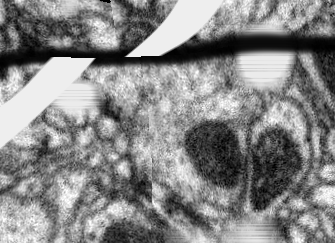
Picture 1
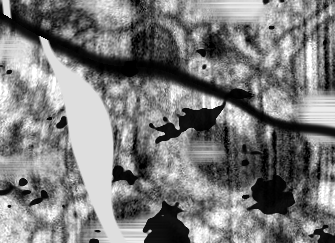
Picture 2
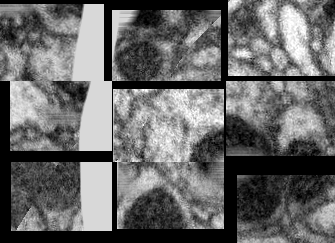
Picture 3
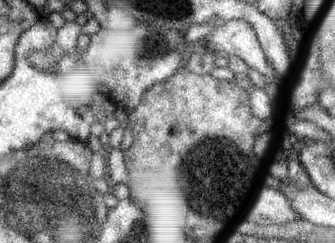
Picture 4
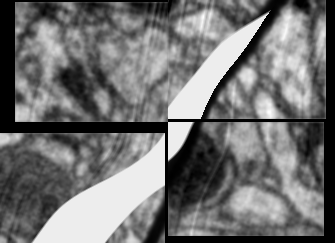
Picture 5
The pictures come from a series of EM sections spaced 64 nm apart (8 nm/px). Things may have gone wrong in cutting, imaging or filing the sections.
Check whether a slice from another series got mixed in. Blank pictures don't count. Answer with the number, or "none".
none

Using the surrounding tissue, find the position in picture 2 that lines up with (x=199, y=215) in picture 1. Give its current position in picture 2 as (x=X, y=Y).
(x=204, y=206)

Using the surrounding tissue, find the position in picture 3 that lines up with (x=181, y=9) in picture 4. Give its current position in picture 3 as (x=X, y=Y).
(x=166, y=25)

